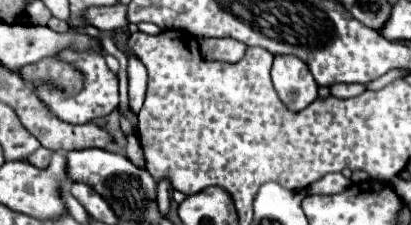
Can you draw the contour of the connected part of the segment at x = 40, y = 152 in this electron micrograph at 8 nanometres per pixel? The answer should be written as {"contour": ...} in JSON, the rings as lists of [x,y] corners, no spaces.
{"contour":[[[38,148],[36,152],[32,152],[28,158],[26,158],[26,162],[30,162],[32,166],[36,166],[36,168],[48,168],[48,164],[50,164],[50,150],[46,150],[46,148]]]}

